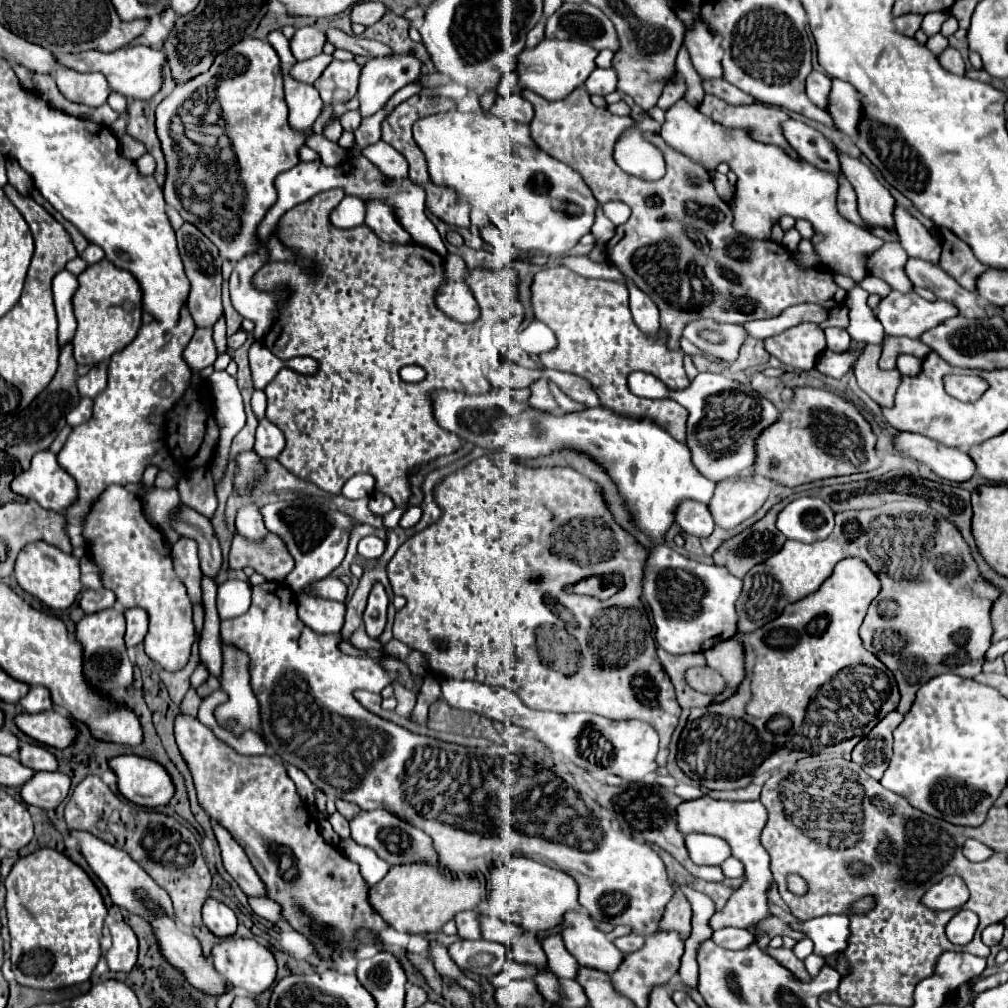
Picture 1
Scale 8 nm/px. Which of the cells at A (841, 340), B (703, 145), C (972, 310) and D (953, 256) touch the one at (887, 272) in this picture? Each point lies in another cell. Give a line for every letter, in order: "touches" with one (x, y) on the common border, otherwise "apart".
A: apart
B: touches (870, 255)
C: touches (905, 272)
D: apart

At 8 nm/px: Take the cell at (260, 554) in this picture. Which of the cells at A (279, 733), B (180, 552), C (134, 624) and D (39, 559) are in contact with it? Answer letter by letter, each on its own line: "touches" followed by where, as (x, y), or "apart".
A: touches (275, 581)
B: apart
C: apart
D: apart

